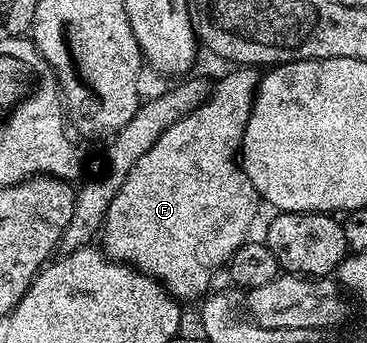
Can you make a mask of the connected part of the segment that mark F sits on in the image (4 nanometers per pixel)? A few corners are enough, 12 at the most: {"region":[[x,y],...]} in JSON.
{"region":[[232,68],[130,168],[102,249],[203,299],[249,241]]}

